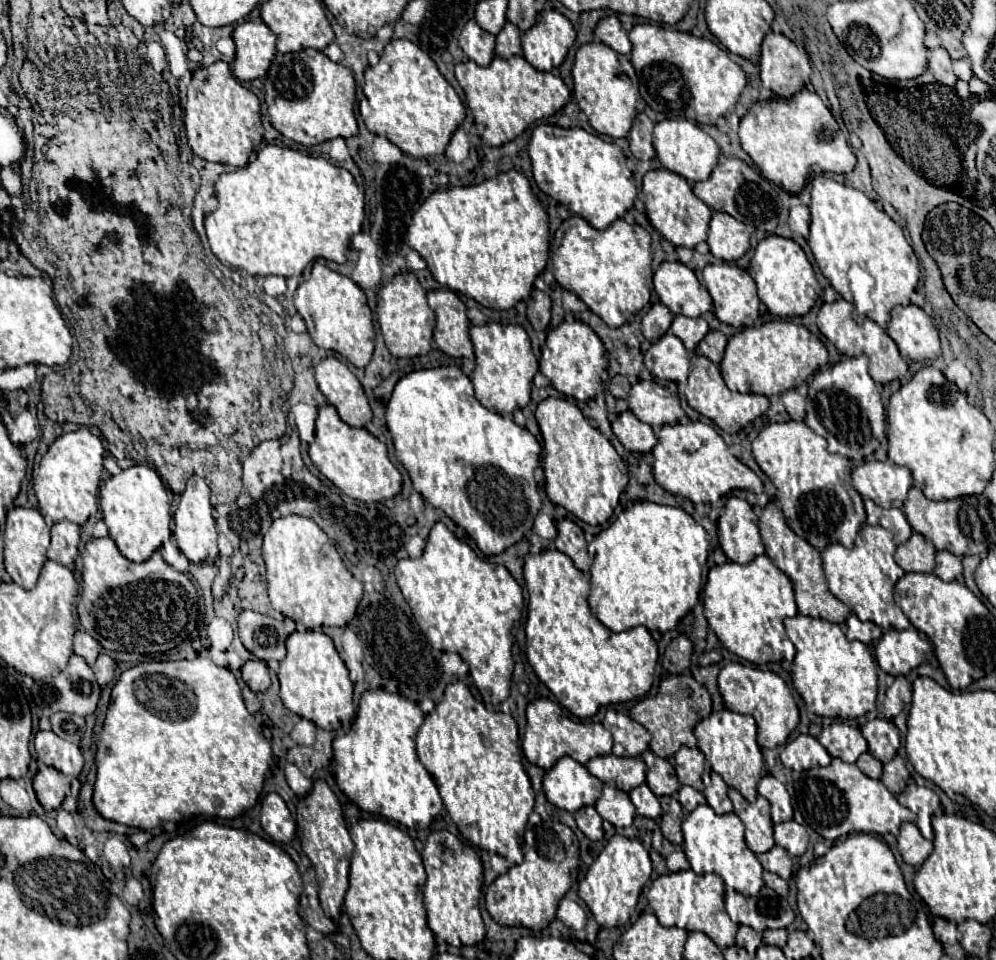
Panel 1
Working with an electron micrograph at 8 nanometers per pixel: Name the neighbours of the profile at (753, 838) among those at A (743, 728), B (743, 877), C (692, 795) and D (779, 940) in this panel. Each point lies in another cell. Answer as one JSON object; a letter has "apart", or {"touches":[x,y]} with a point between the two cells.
{"A":{"touches":[742,794]},"B":{"touches":[744,834]},"C":"apart","D":"apart"}

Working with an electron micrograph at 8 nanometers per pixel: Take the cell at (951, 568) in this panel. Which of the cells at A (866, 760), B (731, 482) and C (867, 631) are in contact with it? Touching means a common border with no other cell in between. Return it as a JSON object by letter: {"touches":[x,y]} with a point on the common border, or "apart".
{"A":"apart","B":"apart","C":"apart"}

